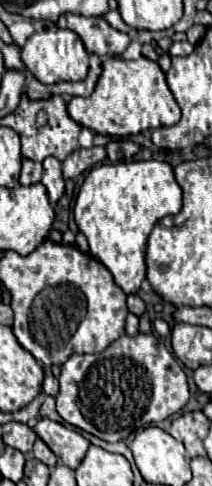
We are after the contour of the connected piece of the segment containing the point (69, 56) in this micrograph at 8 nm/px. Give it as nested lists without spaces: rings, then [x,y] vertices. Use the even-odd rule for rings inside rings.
[[[53,28],[53,30],[43,30],[43,32],[35,32],[23,46],[21,52],[23,64],[25,68],[43,84],[55,84],[61,80],[83,80],[89,72],[89,56],[87,50],[83,46],[83,42],[79,40],[79,36],[71,30],[61,30],[61,28]]]

